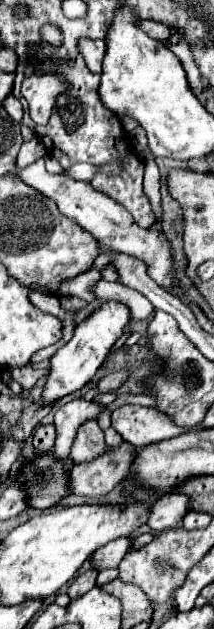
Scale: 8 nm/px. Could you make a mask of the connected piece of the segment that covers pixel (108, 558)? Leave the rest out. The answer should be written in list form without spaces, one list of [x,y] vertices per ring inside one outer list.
[[[116,538],[114,542],[108,542],[106,546],[98,548],[96,554],[92,556],[92,568],[94,570],[106,570],[106,568],[116,568],[120,560],[126,556],[132,540],[130,538]]]

